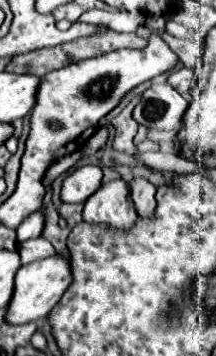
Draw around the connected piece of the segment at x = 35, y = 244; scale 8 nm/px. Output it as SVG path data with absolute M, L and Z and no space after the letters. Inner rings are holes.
M36 238L36 240L26 240L18 244L18 252L22 258L22 264L30 264L34 260L42 260L42 258L50 258L56 254L54 246L48 244L48 240Z

